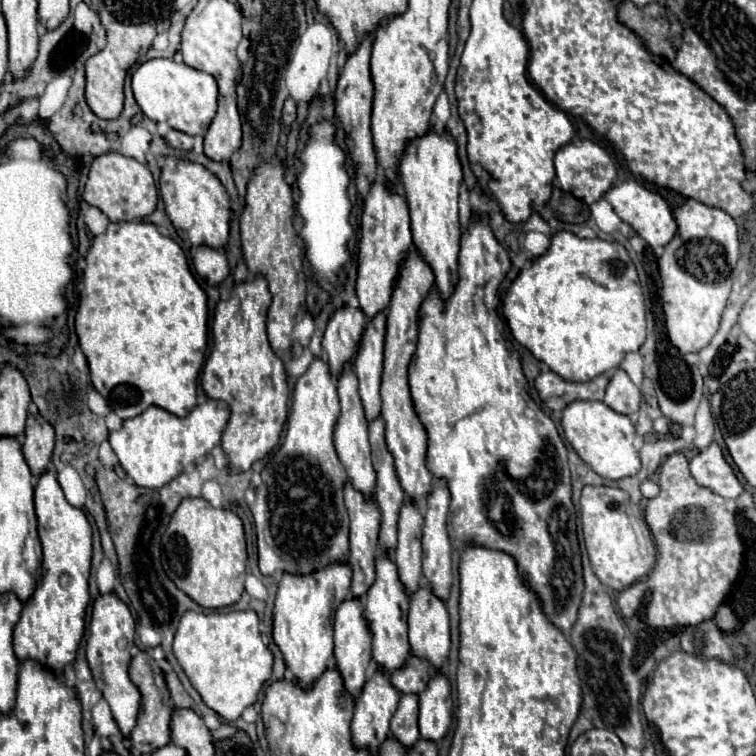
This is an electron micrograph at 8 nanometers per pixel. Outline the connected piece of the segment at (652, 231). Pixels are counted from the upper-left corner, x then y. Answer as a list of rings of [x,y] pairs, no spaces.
[[[626,180],[622,182],[620,186],[612,186],[604,200],[614,208],[614,212],[626,222],[630,224],[652,248],[660,248],[660,246],[666,246],[678,232],[678,224],[674,220],[674,214],[670,210],[670,206],[666,204],[666,200],[656,194],[656,192],[650,192],[646,190],[644,186],[640,186],[638,182],[634,180]]]

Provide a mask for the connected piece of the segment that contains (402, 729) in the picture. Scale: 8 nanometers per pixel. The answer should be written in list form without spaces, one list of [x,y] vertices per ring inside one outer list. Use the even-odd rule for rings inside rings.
[[[402,694],[398,708],[390,720],[390,732],[396,740],[400,740],[406,748],[420,738],[418,730],[418,696]]]

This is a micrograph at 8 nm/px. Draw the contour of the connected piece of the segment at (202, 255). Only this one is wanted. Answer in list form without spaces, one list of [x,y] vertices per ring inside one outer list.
[[[200,246],[194,258],[194,268],[200,278],[204,278],[210,286],[218,286],[228,276],[228,260],[226,254],[208,246]]]

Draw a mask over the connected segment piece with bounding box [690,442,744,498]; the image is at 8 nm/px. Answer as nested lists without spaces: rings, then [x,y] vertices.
[[[716,442],[690,460],[690,470],[698,484],[704,484],[724,498],[738,498],[744,492],[744,486],[736,478],[732,466],[724,460],[722,448]]]

